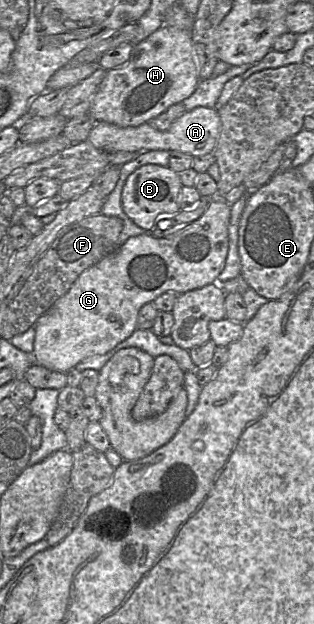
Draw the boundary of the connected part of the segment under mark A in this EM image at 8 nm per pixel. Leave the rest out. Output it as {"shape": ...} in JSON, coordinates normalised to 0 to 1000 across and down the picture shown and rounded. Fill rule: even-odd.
{"shape":[[[621,171],[554,192],[532,208],[510,210],[475,196],[443,202],[382,204],[344,196],[306,196],[280,216],[280,226],[344,245],[376,242],[478,240],[573,242],[621,250],[682,245],[701,212],[701,184],[685,173]]]}

